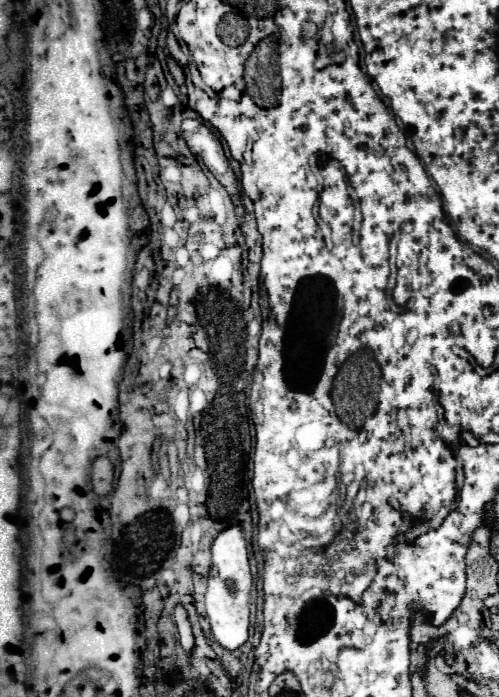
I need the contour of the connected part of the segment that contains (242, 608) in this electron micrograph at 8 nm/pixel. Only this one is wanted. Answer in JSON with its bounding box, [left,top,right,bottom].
[206,526,252,650]

